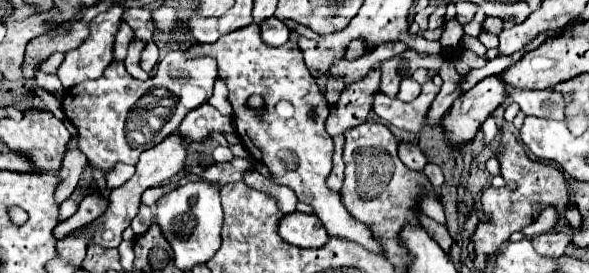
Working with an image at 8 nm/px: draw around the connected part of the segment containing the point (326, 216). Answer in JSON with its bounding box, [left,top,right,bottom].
[185,27,385,257]

